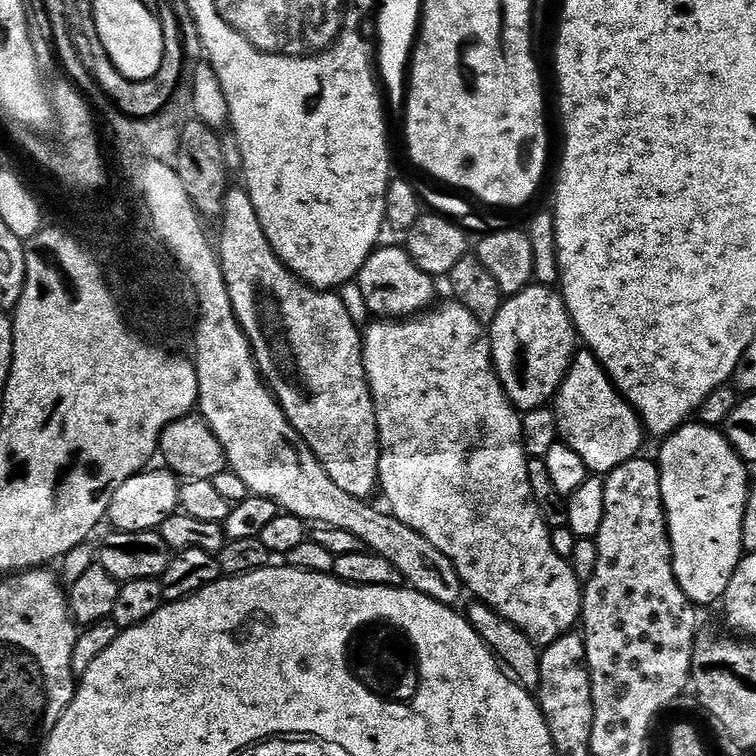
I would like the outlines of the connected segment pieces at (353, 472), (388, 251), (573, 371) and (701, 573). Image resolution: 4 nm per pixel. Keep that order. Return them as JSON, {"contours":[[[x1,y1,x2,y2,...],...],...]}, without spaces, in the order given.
{"contours":[[[317,290,313,296,304,296,304,300,308,300,308,304,304,304,304,312,300,312,300,304,296,304,296,300,292,300,292,308,288,308,288,332,292,332,292,344,296,344,296,352,300,352,298,364,304,364,304,376,308,376,308,384,312,384,312,392,316,392,316,396,312,396,312,404,287,404,284,411,295,435,323,466,325,477,332,480,338,490,357,500,367,501,368,495,377,491,380,478,376,407,372,405,372,392,364,374,361,329,356,329,347,306,336,296,339,295,332,290]],[[377,247,362,266,358,277,360,292,376,318,411,318,423,313,436,296,437,281,417,266,403,247]],[[580,351,573,355,568,373,560,383,560,391,554,397,556,431,559,439,582,458,589,473,607,474,641,455,646,432,636,409,617,392,596,355]],[[689,422,681,428,677,428,676,431,661,444,664,445,660,448,660,460,658,459,660,489,662,490,662,502,664,503,664,516,668,519,668,541,672,547,672,569,674,570,674,578,678,582,678,586,686,594,686,598,691,600,693,605,701,606,700,604,712,604,715,600,716,603,723,601,726,586,730,586,730,578,738,566,740,557,745,555,745,550,742,546,742,518,744,517,748,493,750,491,747,472,749,469,746,467,745,461,740,459,740,455,729,446,728,437,716,426,709,426,699,422]]]}

